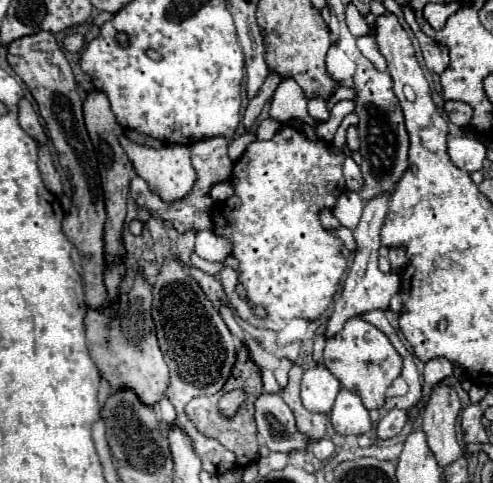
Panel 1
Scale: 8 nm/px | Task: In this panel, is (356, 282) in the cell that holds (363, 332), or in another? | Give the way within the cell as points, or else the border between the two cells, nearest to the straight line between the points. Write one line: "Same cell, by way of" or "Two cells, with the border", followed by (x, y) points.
Two cells, with the border (327, 339), (333, 338), (334, 336), (336, 336), (336, 334), (339, 334), (342, 331), (344, 324), (348, 320), (350, 320), (350, 318), (362, 317)

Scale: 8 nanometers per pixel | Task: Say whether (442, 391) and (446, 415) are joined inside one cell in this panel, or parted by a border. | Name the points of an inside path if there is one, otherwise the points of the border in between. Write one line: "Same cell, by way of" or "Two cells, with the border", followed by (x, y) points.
Same cell, by way of (444, 403)

